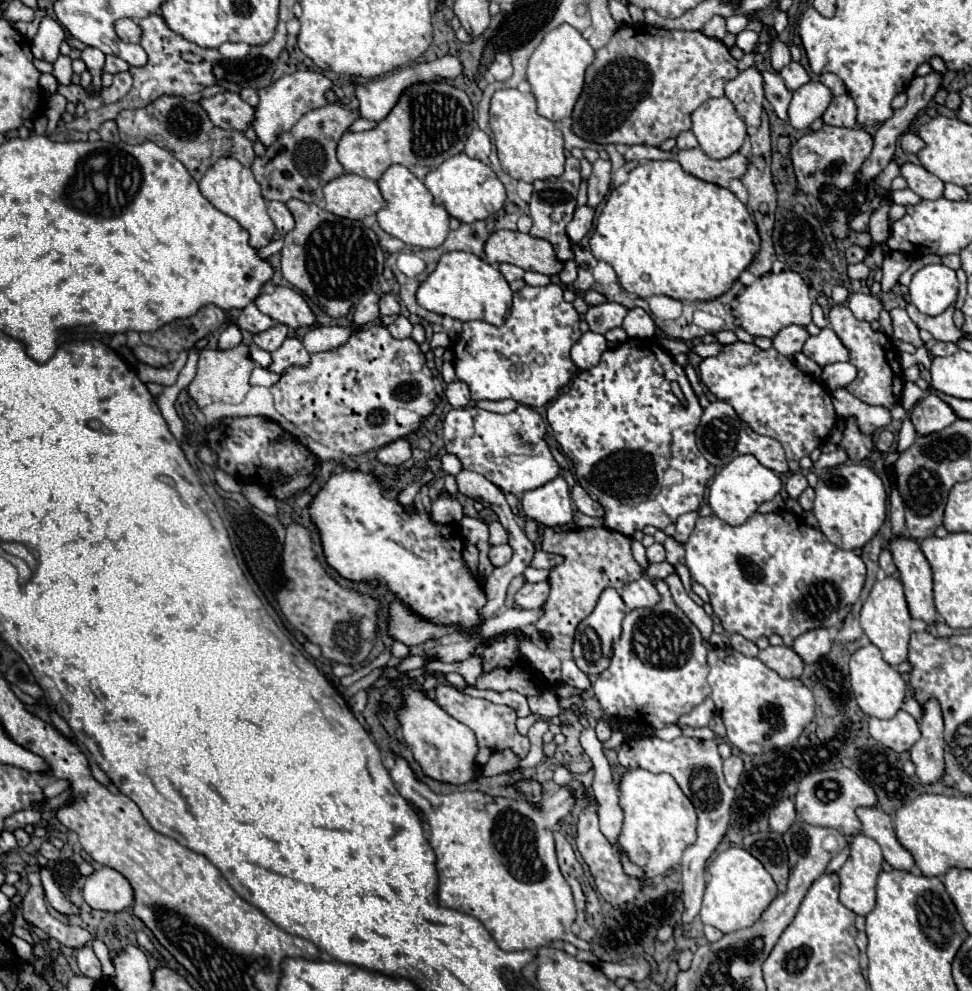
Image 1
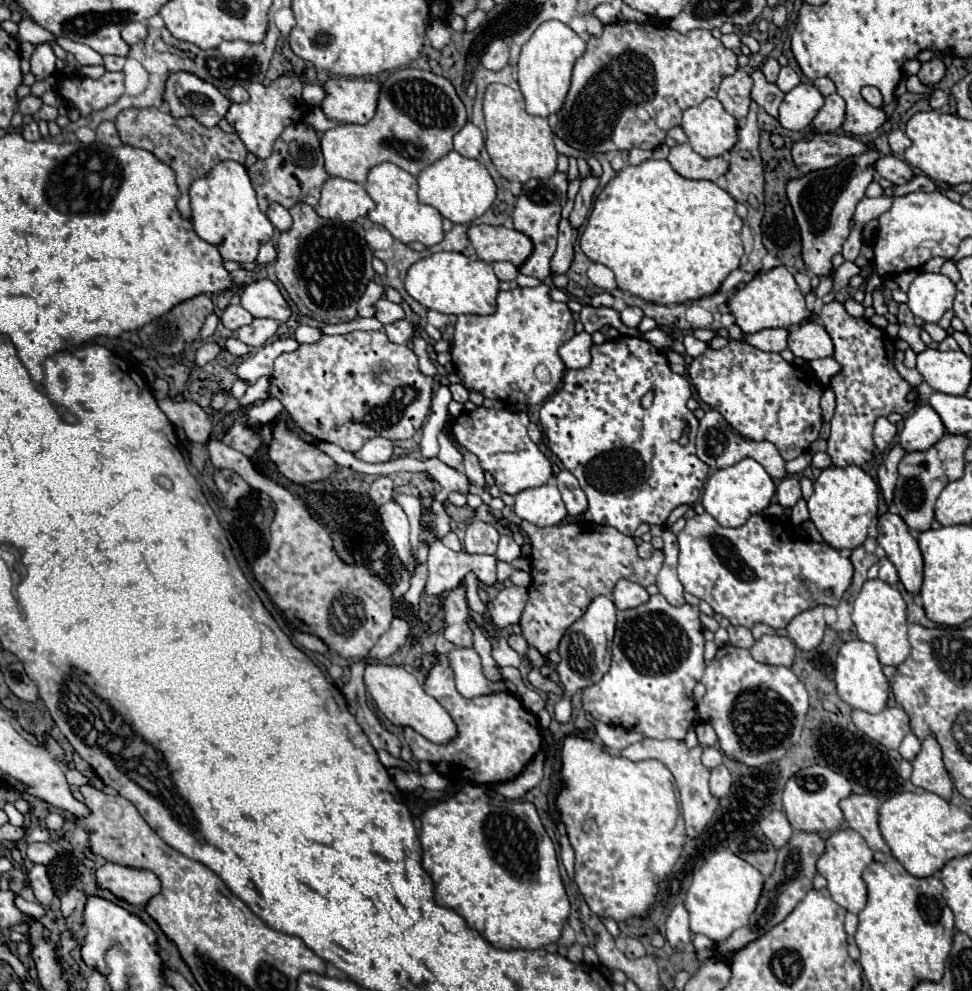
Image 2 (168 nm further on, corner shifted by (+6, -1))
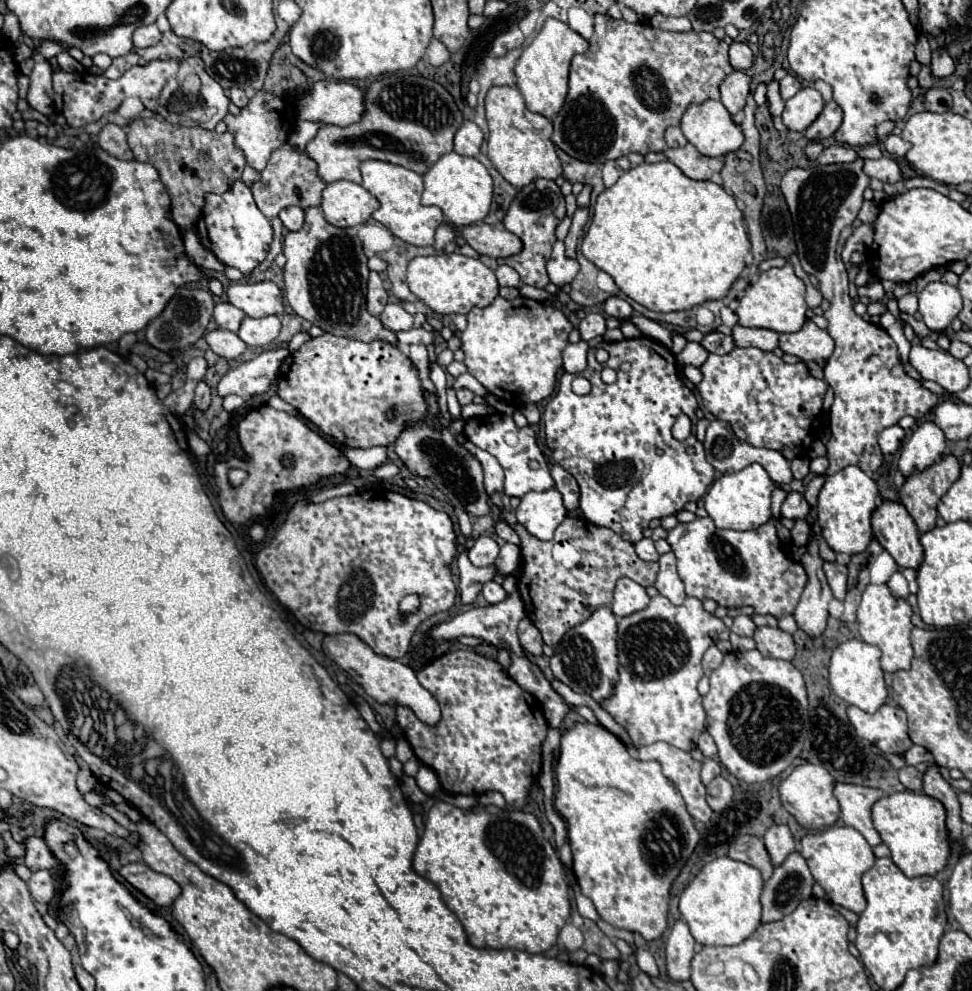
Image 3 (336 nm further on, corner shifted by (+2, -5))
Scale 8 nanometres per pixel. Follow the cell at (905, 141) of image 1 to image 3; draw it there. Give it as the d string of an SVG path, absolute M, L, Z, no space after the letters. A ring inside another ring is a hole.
M887 135L887 139L883 141L883 147L885 147L885 151L887 151L891 157L895 157L895 159L903 159L905 153L911 149L911 145L909 145L905 139L897 137L897 135Z

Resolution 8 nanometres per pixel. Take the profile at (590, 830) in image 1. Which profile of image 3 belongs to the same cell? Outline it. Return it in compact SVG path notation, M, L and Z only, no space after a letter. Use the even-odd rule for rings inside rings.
M577 723L561 737L561 753L555 768L557 787L553 805L567 823L575 877L581 893L589 897L609 925L637 931L645 941L653 941L667 929L669 889L681 867L693 853L699 833L689 817L677 787L663 775L657 761L639 761L605 727Z

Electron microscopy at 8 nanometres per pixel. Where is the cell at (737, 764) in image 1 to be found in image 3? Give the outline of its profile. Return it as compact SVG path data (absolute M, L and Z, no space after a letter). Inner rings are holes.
M715 777L707 785L707 803L713 811L725 809L733 799L733 787L725 777Z

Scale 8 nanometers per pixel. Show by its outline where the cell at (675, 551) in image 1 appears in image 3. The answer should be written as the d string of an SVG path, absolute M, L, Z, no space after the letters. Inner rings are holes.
M567 517L555 531L551 541L533 537L523 525L515 525L521 537L523 573L519 579L519 593L529 613L531 623L543 635L543 643L555 647L561 637L575 625L591 617L597 607L611 605L617 579L623 575L635 583L649 587L657 577L657 563L647 563L637 557L633 543L617 535L613 529L597 527L591 521Z

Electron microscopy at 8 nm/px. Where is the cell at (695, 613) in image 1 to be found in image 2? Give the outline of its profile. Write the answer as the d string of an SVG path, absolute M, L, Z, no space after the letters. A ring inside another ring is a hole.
M667 527L663 531L663 541L665 541L665 547L663 547L663 555L665 555L665 561L663 561L663 567L657 575L657 587L661 591L661 595L671 603L671 605L683 605L685 599L683 599L683 585L677 577L677 555L679 555L679 547L677 547L677 537L673 535L673 531Z

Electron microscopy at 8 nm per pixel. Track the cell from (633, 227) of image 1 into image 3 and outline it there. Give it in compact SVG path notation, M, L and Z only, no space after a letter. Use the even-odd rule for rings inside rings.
M663 161L663 163L641 163L637 167L631 167L629 171L625 171L619 181L605 189L597 201L595 201L595 209L593 209L593 219L589 225L589 231L583 237L581 243L581 251L583 255L593 261L599 269L603 269L605 273L609 273L615 279L615 285L633 301L641 303L643 307L651 309L651 311L683 311L683 309L691 309L695 305L701 305L709 299L723 299L729 291L729 287L733 285L733 281L739 277L739 273L745 267L745 257L751 249L751 243L747 239L747 231L743 227L743 213L737 209L737 203L733 199L733 195L729 195L721 185L715 185L713 181L693 181L689 177L685 177L681 173L679 167L675 167L671 161Z

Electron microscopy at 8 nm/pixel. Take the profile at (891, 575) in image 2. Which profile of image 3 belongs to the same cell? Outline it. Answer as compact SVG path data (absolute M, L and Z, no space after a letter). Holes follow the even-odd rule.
M897 571L897 573L893 573L893 575L889 577L889 581L887 581L887 587L891 589L891 593L893 593L895 597L907 597L907 595L909 595L907 579L903 577L903 573L901 573L901 571Z

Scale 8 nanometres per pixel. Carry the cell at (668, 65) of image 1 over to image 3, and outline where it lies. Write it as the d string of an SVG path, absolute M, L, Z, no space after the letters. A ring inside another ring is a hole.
M595 15L595 33L589 41L589 51L575 55L571 61L569 95L553 121L553 143L571 157L589 163L605 163L633 151L641 155L663 151L665 129L677 127L689 105L719 99L721 81L733 73L727 51L729 45L719 41L713 33L671 33L647 23L627 23L623 19Z

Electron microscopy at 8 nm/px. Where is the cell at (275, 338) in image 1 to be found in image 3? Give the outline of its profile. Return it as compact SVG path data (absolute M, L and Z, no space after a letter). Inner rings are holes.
M269 315L269 317L261 317L261 319L245 317L241 321L241 327L239 327L237 335L249 347L265 347L273 339L277 339L279 331L281 331L281 321L279 321L277 315Z

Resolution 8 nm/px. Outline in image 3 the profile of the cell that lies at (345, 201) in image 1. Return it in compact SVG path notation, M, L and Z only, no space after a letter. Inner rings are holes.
M335 181L323 189L321 209L327 223L335 227L355 227L379 209L379 201L357 183Z

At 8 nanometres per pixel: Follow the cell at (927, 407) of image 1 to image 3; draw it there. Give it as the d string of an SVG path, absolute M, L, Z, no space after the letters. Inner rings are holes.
M925 421L913 429L913 435L905 441L899 457L899 471L909 477L913 471L921 471L941 459L945 451L945 435L933 423Z

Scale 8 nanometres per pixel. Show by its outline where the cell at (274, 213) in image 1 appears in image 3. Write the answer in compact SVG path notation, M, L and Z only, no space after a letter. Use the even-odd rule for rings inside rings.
M285 207L285 209L279 213L279 219L283 221L283 225L285 225L289 231L299 231L301 225L303 225L303 217L305 217L305 211L299 209L299 207Z

